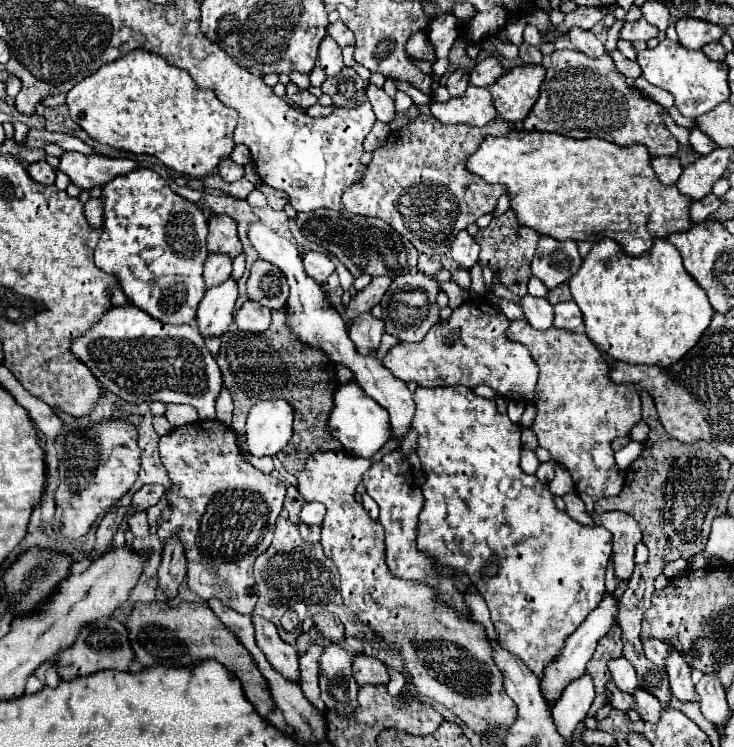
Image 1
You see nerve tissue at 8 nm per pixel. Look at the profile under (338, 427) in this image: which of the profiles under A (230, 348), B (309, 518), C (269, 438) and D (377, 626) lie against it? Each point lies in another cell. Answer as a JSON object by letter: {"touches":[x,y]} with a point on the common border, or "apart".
{"A":{"touches":[329,419]},"B":"apart","C":"apart","D":{"touches":[355,455]}}

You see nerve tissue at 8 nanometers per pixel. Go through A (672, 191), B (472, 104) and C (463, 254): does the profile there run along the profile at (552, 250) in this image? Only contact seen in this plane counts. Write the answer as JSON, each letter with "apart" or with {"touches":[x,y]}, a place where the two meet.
{"A":{"touches":[557,238]},"B":"apart","C":"apart"}

